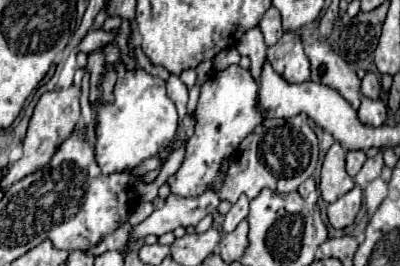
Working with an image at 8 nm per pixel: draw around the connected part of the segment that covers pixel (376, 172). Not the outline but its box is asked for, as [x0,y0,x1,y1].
[354,151,384,187]

